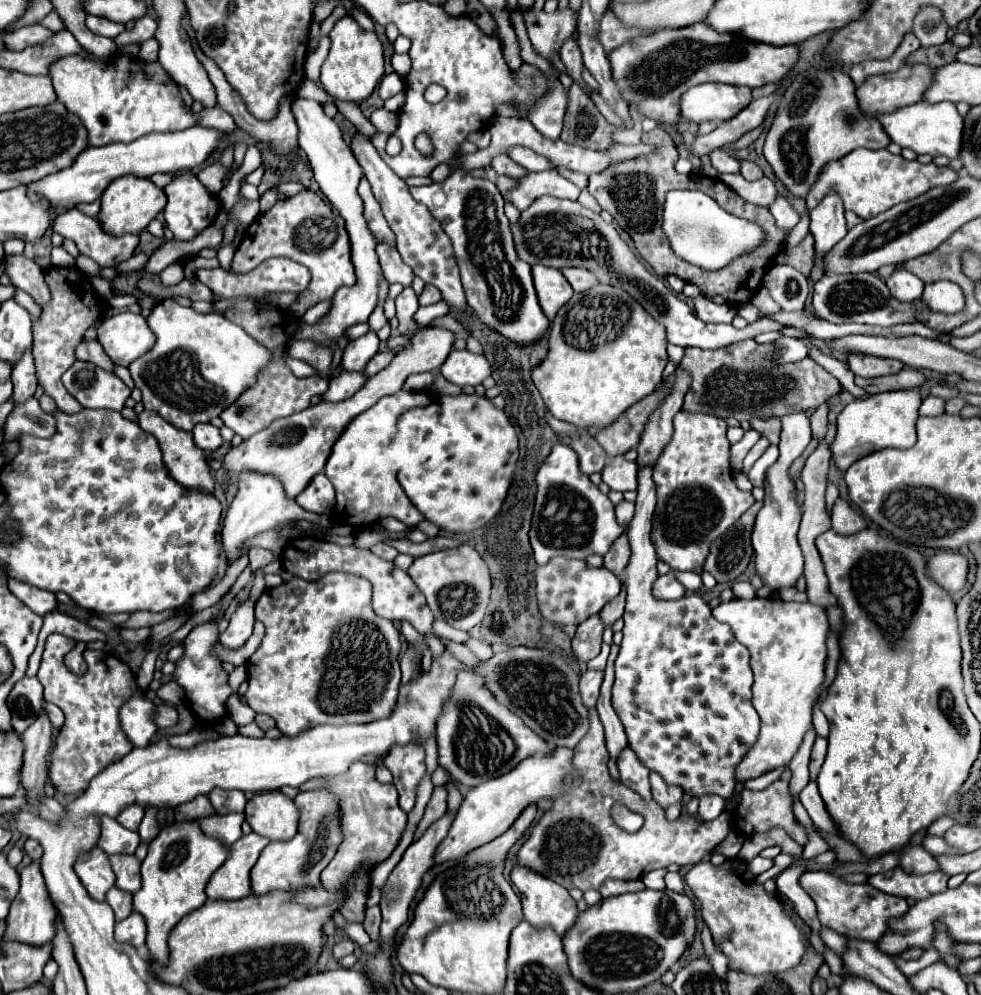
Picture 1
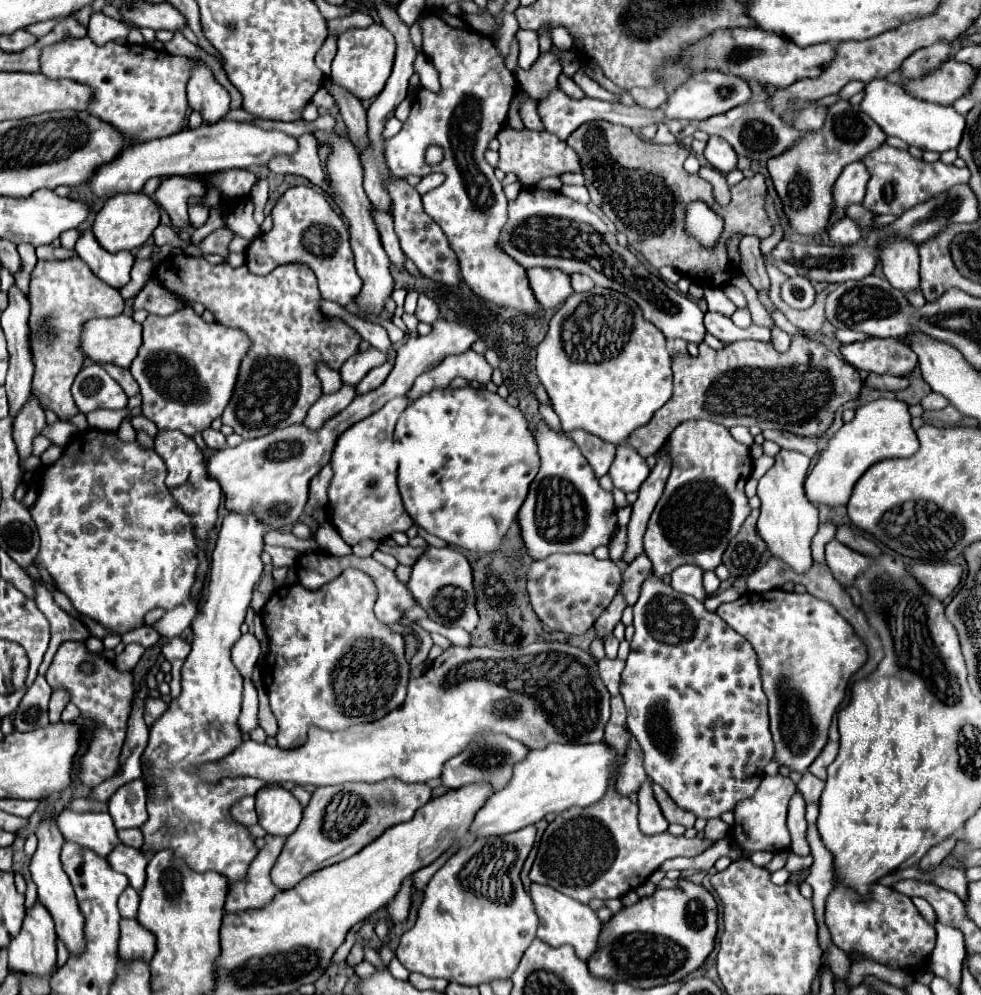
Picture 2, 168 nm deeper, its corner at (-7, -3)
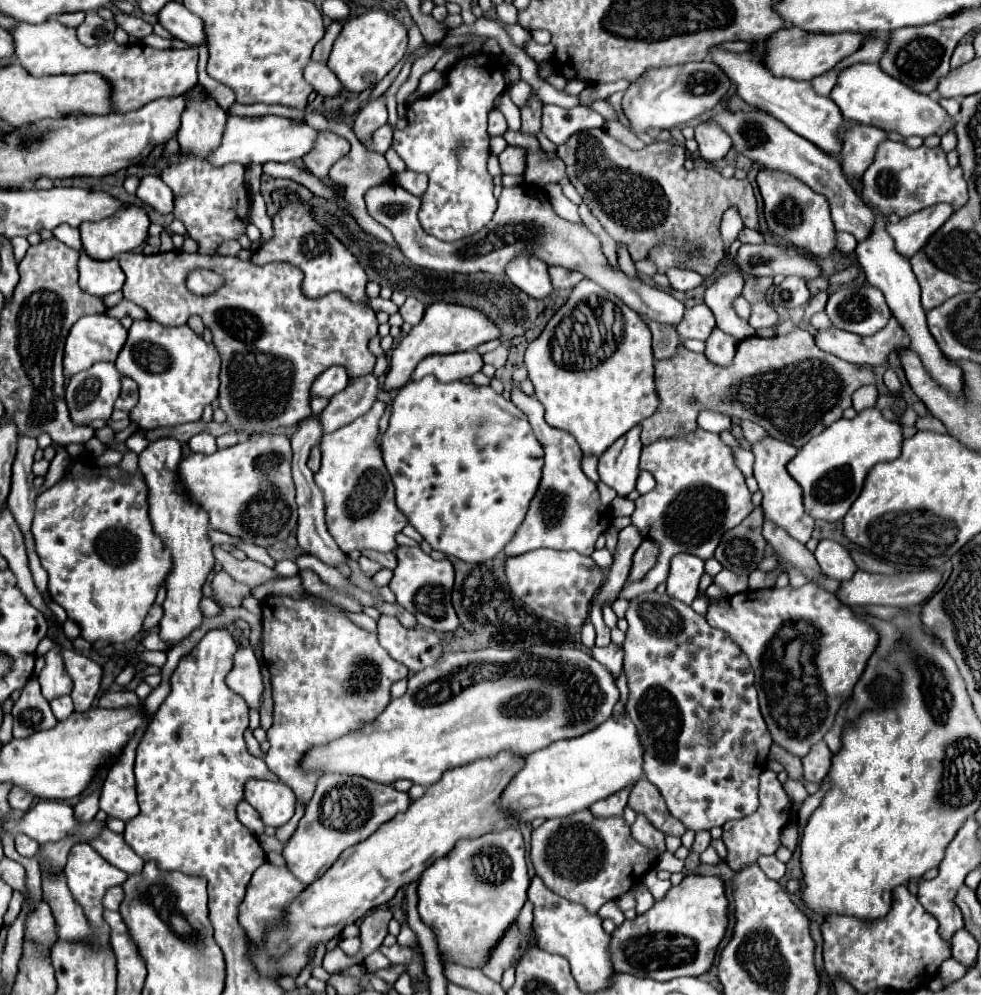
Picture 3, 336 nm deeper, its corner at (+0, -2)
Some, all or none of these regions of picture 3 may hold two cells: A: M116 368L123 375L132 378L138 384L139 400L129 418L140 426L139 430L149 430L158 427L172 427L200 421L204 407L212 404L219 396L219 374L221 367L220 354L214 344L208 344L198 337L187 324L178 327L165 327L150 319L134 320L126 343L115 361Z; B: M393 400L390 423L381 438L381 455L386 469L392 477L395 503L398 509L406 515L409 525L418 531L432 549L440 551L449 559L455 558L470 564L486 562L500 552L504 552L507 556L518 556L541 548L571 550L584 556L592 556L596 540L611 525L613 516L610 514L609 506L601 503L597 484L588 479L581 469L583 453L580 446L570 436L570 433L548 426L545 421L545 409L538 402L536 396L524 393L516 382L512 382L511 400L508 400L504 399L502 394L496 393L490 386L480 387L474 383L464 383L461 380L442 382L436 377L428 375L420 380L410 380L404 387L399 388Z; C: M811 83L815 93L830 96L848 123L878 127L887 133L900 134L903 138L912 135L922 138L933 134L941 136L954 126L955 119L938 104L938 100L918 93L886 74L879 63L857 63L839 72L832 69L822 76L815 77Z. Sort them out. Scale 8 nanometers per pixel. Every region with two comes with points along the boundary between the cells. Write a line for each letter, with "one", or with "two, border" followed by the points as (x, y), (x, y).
A: one
B: two, border (510, 400), (525, 414), (544, 455), (541, 478), (530, 499), (523, 521), (503, 551)
C: two, border (837, 72), (836, 82), (829, 92), (830, 95)

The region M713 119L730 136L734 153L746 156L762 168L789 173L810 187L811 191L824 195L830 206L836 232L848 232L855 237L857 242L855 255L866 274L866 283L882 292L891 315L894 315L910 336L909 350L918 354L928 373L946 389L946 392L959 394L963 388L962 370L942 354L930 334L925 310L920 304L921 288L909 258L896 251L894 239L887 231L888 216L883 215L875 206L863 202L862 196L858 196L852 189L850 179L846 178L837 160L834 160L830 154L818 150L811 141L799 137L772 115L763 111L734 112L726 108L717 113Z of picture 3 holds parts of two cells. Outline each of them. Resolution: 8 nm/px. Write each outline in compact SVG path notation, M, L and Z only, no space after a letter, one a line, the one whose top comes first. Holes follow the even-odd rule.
M726 108L713 119L730 136L734 153L746 156L762 168L789 173L810 187L811 191L824 195L830 206L836 232L852 234L855 242L860 242L870 235L874 225L874 213L863 202L862 196L858 196L852 189L850 179L846 178L841 164L830 154L818 150L814 143L799 137L781 121L763 111L734 112Z
M867 204L868 208L874 213L874 225L870 235L860 242L857 242L855 247L855 255L862 267L867 284L871 287L877 287L882 292L883 297L888 304L891 315L894 315L896 320L900 322L901 327L905 329L910 336L909 350L918 354L922 364L928 370L928 373L937 381L946 392L959 394L963 388L963 376L960 367L955 365L955 362L948 360L942 351L938 348L934 337L928 329L925 310L920 304L921 288L919 286L916 275L914 275L910 260L904 255L900 255L896 251L894 239L887 231L889 218L883 215L875 206Z

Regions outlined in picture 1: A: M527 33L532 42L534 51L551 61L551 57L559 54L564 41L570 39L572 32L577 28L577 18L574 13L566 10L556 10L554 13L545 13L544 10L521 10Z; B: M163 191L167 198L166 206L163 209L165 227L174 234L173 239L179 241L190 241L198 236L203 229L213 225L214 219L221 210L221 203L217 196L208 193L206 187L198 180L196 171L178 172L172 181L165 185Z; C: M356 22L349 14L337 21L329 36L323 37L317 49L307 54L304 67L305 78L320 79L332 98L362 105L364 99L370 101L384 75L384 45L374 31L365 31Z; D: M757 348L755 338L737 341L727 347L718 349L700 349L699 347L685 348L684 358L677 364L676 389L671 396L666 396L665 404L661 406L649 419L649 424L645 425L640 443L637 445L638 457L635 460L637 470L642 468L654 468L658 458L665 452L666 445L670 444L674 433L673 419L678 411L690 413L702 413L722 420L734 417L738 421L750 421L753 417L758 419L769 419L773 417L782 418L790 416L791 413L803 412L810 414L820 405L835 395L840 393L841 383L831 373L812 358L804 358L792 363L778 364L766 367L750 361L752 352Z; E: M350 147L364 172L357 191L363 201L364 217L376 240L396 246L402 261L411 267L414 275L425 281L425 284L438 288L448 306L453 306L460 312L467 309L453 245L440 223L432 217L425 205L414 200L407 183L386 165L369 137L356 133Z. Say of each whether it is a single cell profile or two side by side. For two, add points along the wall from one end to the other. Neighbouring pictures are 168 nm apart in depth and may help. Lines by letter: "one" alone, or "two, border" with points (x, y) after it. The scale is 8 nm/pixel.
A: one
B: one
C: two, border (329, 36), (328, 52), (321, 65), (319, 78)
D: two, border (678, 371), (682, 371), (687, 376), (687, 387), (682, 397), (682, 409)
E: two, border (364, 176), (370, 185), (373, 196), (380, 205), (389, 228), (393, 232), (394, 244)

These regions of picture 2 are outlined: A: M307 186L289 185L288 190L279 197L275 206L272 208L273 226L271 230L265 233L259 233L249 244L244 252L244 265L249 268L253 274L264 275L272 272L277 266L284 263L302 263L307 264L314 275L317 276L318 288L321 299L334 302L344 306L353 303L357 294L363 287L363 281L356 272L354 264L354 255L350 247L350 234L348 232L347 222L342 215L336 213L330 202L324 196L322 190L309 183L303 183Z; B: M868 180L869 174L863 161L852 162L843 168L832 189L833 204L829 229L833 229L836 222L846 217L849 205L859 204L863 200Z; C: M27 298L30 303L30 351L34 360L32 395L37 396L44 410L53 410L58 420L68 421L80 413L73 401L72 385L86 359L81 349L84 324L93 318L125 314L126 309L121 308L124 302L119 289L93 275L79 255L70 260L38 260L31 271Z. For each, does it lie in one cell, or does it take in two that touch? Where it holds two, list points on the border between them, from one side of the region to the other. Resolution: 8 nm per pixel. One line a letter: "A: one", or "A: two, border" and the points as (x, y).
A: one
B: one
C: one

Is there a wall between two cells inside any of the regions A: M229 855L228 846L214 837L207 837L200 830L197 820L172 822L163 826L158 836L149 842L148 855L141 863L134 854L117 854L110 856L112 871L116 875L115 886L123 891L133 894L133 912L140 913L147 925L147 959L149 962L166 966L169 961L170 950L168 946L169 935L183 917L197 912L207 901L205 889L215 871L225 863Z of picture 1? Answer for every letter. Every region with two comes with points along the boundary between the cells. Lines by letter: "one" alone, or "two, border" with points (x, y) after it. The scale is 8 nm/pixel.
A: two, border (141, 863), (141, 884), (133, 894)

